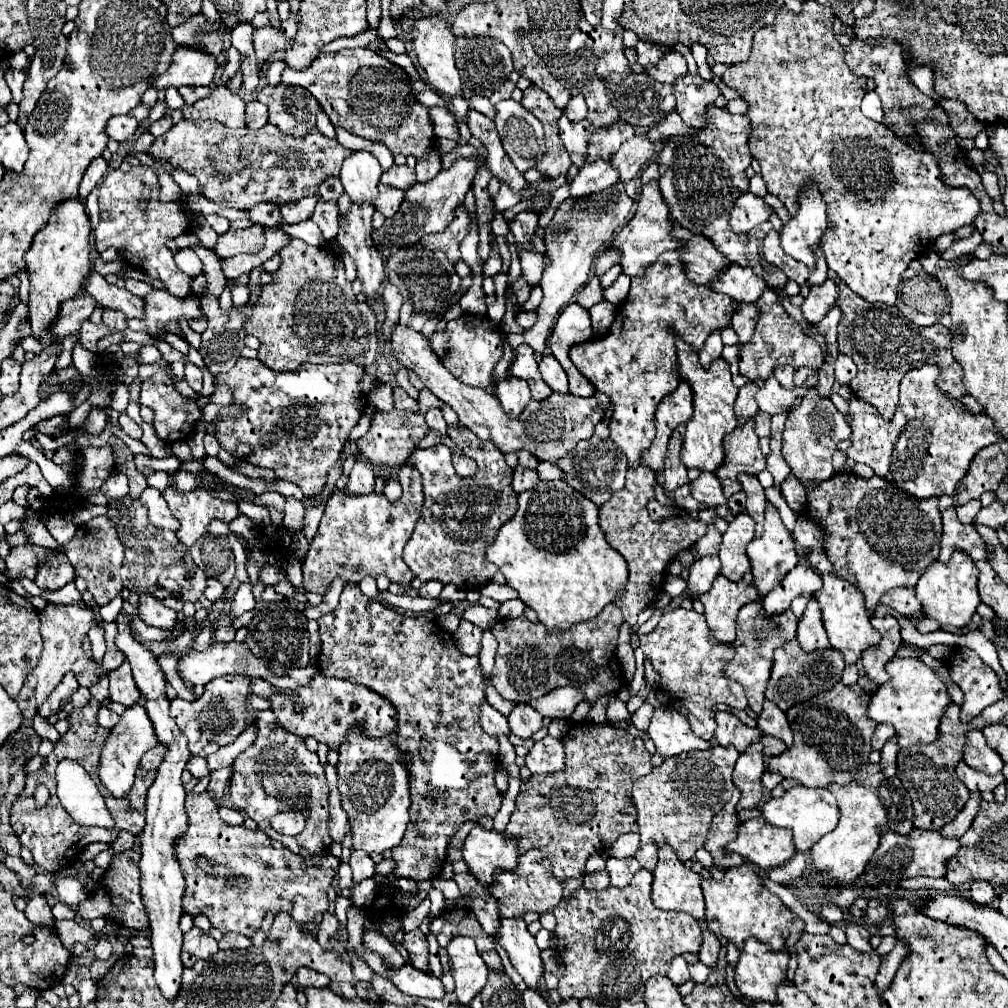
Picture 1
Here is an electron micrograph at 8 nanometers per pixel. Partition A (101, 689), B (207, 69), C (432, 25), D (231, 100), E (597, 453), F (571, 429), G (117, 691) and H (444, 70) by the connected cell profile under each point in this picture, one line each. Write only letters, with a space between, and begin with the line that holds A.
A
B
C H
D
E
F
G

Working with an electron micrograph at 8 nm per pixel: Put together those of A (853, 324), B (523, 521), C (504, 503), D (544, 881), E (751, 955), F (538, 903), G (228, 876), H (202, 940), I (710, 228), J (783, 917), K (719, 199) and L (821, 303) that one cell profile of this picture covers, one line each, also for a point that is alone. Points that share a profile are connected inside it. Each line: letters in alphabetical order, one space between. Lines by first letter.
A
B
C
D F
E
G
H
I K
J
L

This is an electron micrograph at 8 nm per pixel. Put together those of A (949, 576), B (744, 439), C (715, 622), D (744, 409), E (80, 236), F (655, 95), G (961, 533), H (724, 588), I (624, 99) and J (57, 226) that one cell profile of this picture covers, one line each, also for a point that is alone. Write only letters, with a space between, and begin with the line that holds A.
A
B
C H
D
E J
F I
G

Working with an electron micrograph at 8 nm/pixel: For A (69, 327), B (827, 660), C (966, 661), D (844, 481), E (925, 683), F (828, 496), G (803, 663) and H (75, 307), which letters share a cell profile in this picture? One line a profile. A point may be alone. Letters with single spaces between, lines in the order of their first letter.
A H
B G
C
D F
E

